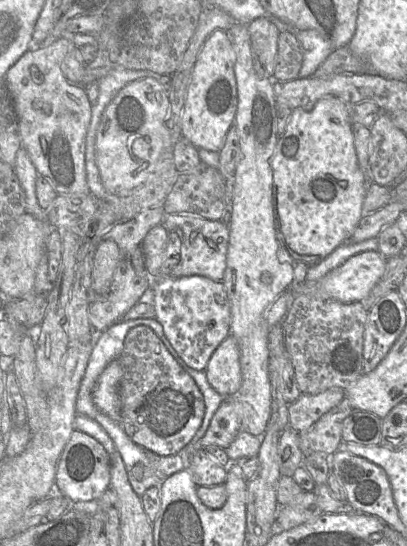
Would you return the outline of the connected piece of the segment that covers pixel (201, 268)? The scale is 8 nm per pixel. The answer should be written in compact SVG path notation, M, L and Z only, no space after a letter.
M194 213L165 214L161 223L168 232L175 232L182 240L181 257L171 277L200 275L222 282L229 243L229 225L220 220L208 220Z

